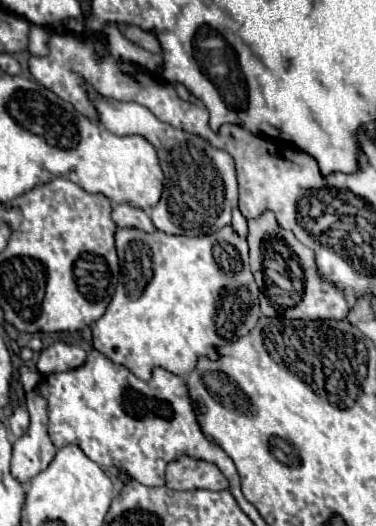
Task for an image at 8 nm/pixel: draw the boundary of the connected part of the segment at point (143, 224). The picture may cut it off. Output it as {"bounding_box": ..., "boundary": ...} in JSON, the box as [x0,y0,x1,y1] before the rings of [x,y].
{"bounding_box":[112,203,154,233],"boundary":[[[126,203],[114,205],[112,219],[120,229],[134,227],[134,229],[140,229],[140,231],[146,231],[146,233],[154,233],[154,223],[150,221],[148,213],[142,211],[142,209],[134,209],[134,207],[126,205]]]}

